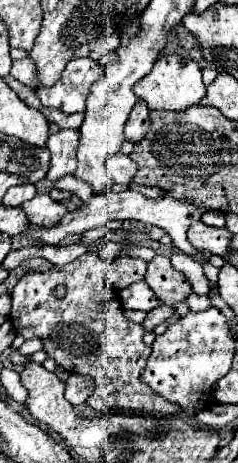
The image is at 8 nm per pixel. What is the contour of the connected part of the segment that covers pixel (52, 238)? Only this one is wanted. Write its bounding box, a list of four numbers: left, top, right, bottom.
[24,189,204,249]

